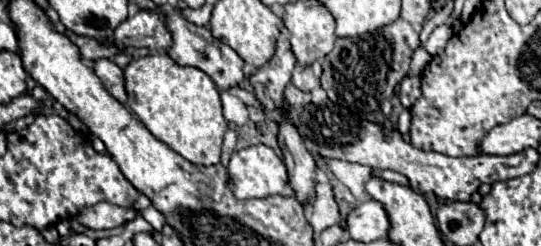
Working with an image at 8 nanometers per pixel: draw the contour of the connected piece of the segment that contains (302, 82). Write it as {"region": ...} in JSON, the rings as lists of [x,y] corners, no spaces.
{"region":[[[296,66],[294,74],[292,74],[292,84],[302,92],[312,92],[314,88],[320,86],[320,80],[312,74],[312,68],[302,70],[302,66]]]}

